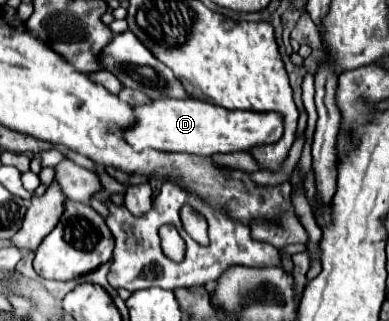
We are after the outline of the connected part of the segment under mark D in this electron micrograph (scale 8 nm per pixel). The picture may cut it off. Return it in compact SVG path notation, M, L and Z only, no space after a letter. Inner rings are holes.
M157 99L149 105L137 107L137 123L125 131L125 141L137 151L151 147L171 153L217 155L233 151L249 151L259 145L277 143L283 135L283 115L229 111L199 99Z

